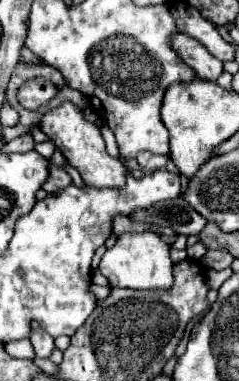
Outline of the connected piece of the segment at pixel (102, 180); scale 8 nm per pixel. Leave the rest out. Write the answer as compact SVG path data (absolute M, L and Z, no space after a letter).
M64 101L60 107L50 109L40 119L38 127L56 143L56 147L70 161L70 165L78 169L78 173L82 175L84 183L96 185L96 187L114 187L114 189L124 185L124 169L126 169L124 163L120 159L108 155L98 125L86 121L82 109L78 109L74 103Z

